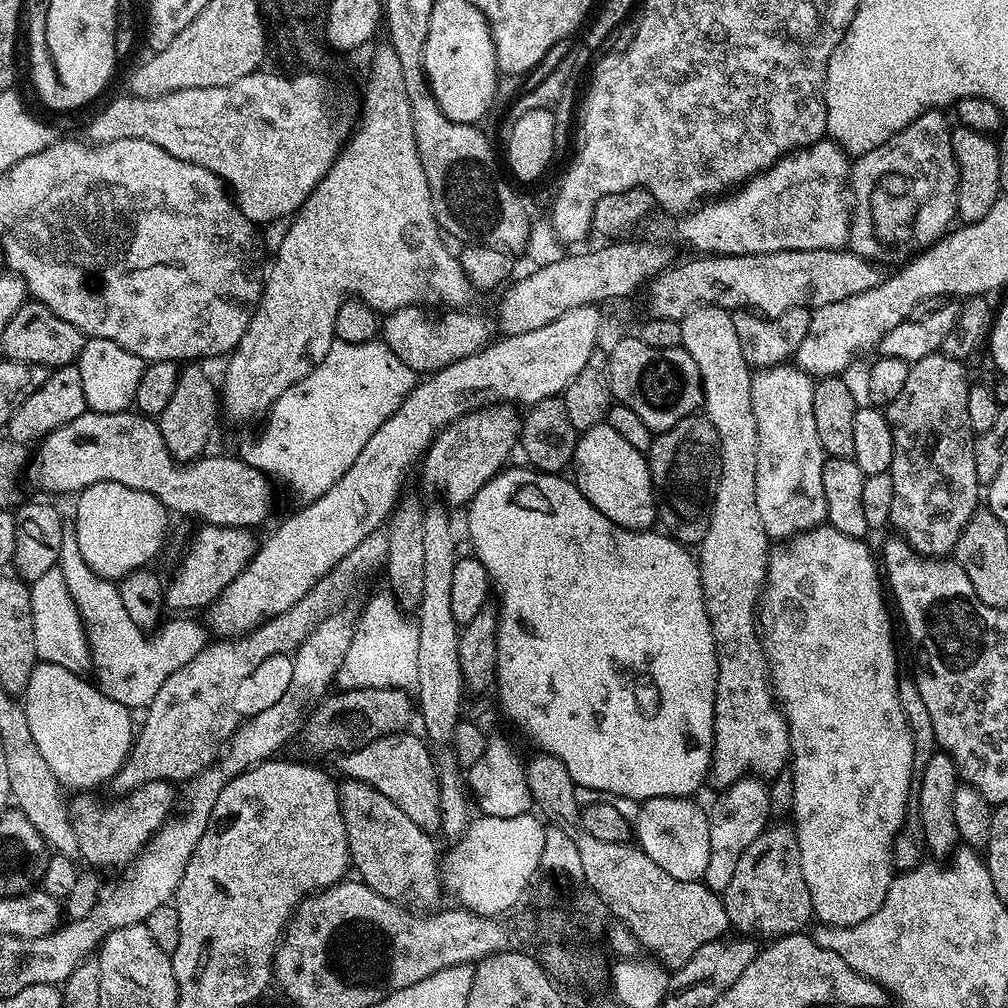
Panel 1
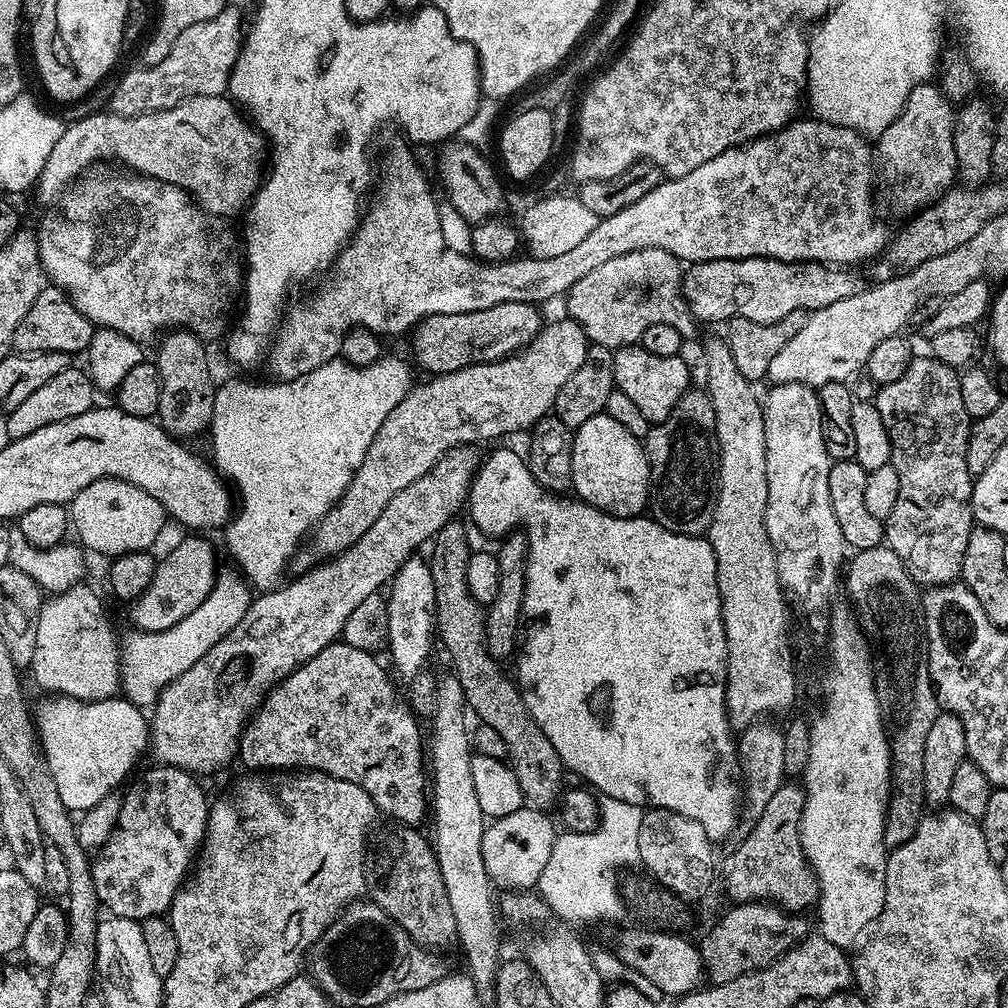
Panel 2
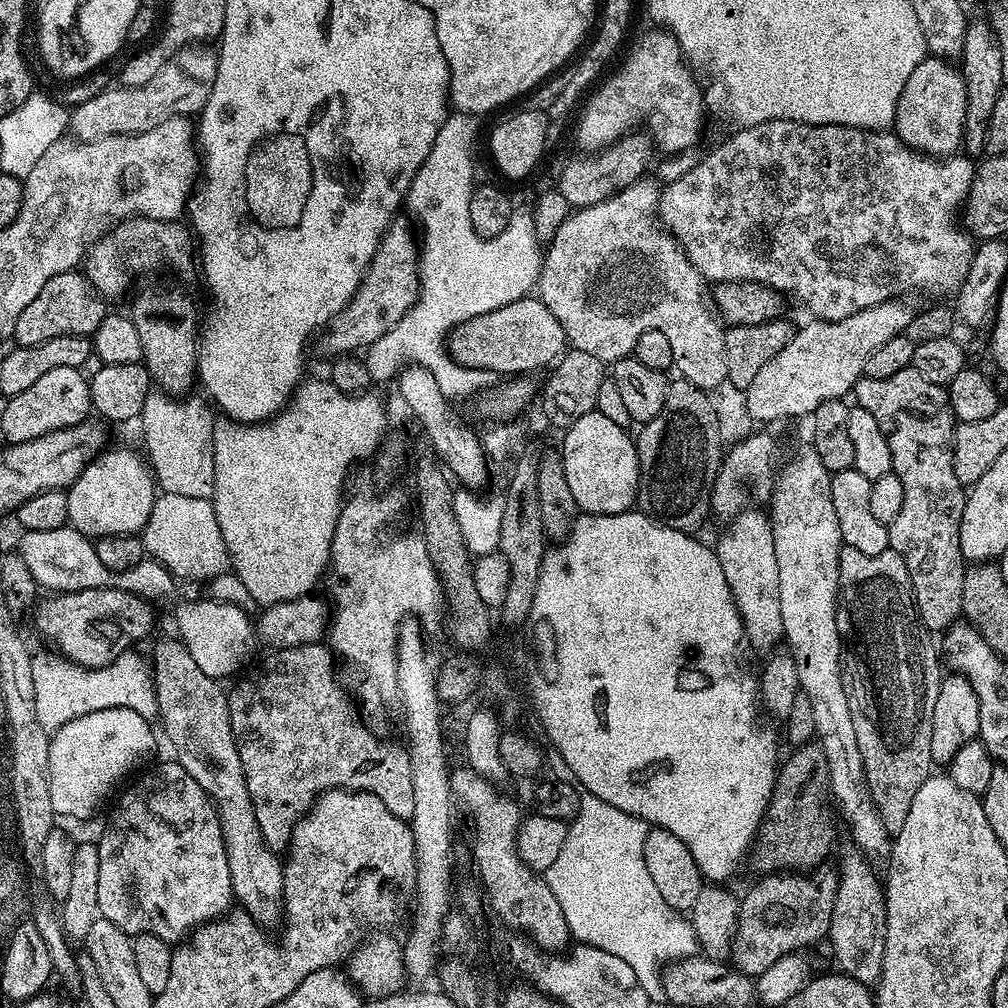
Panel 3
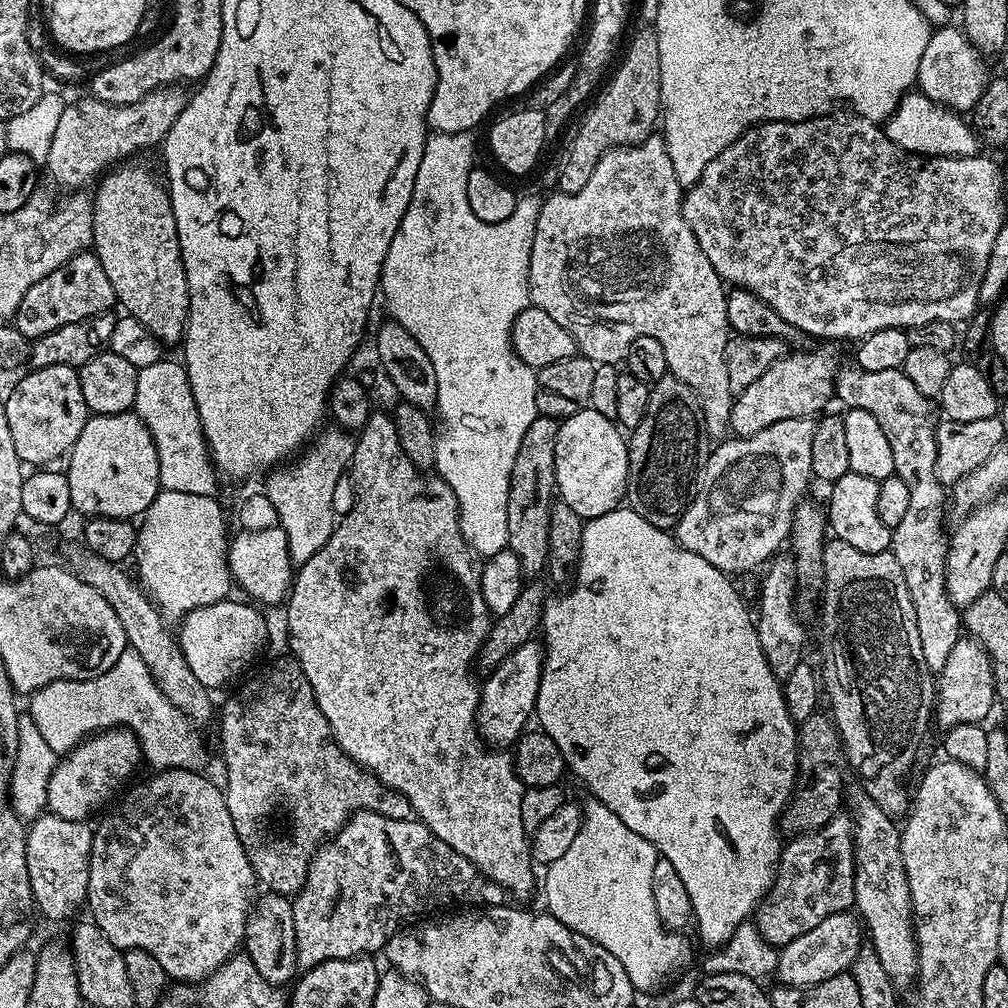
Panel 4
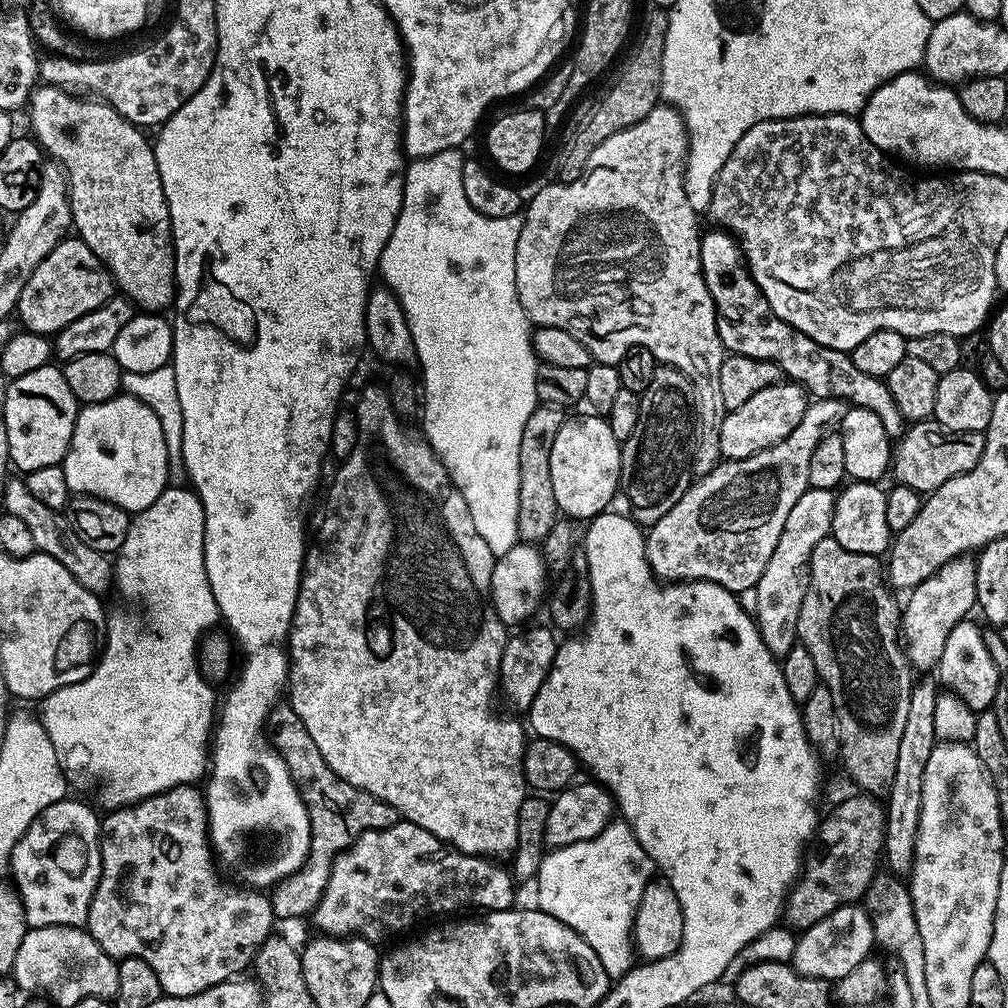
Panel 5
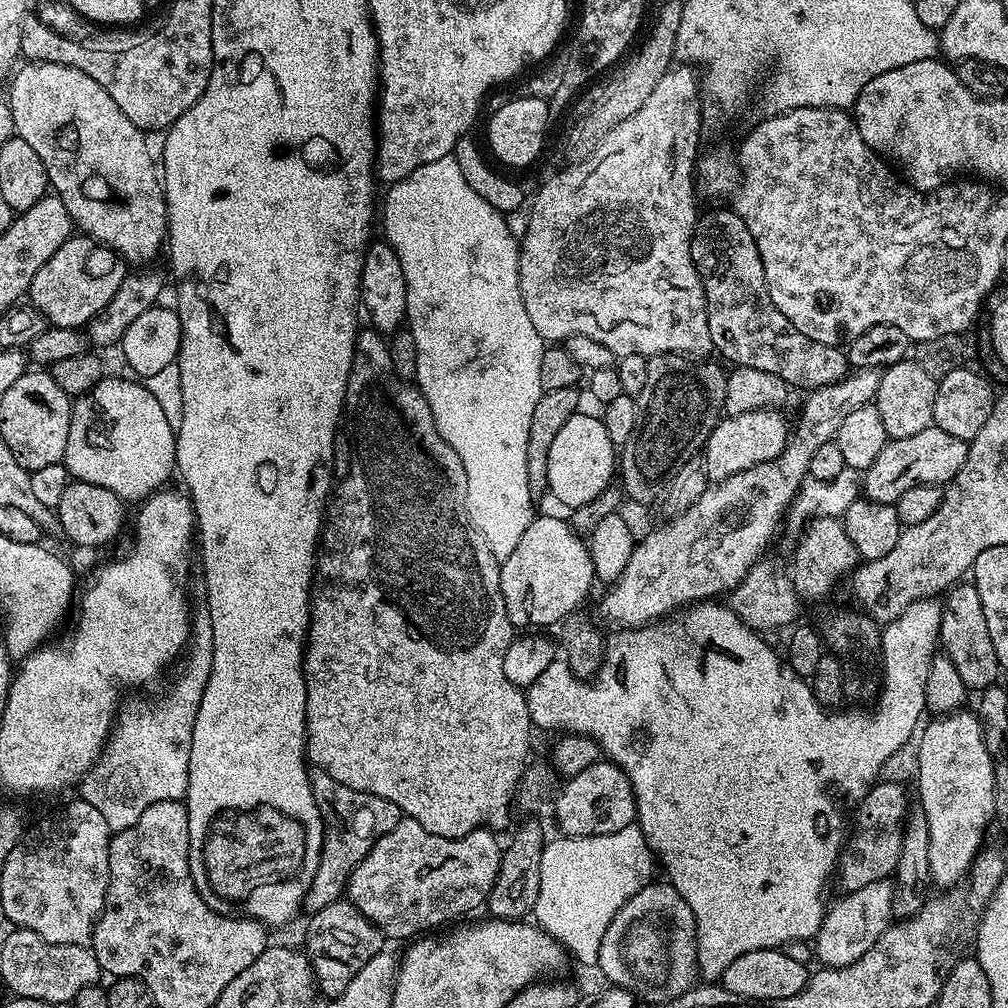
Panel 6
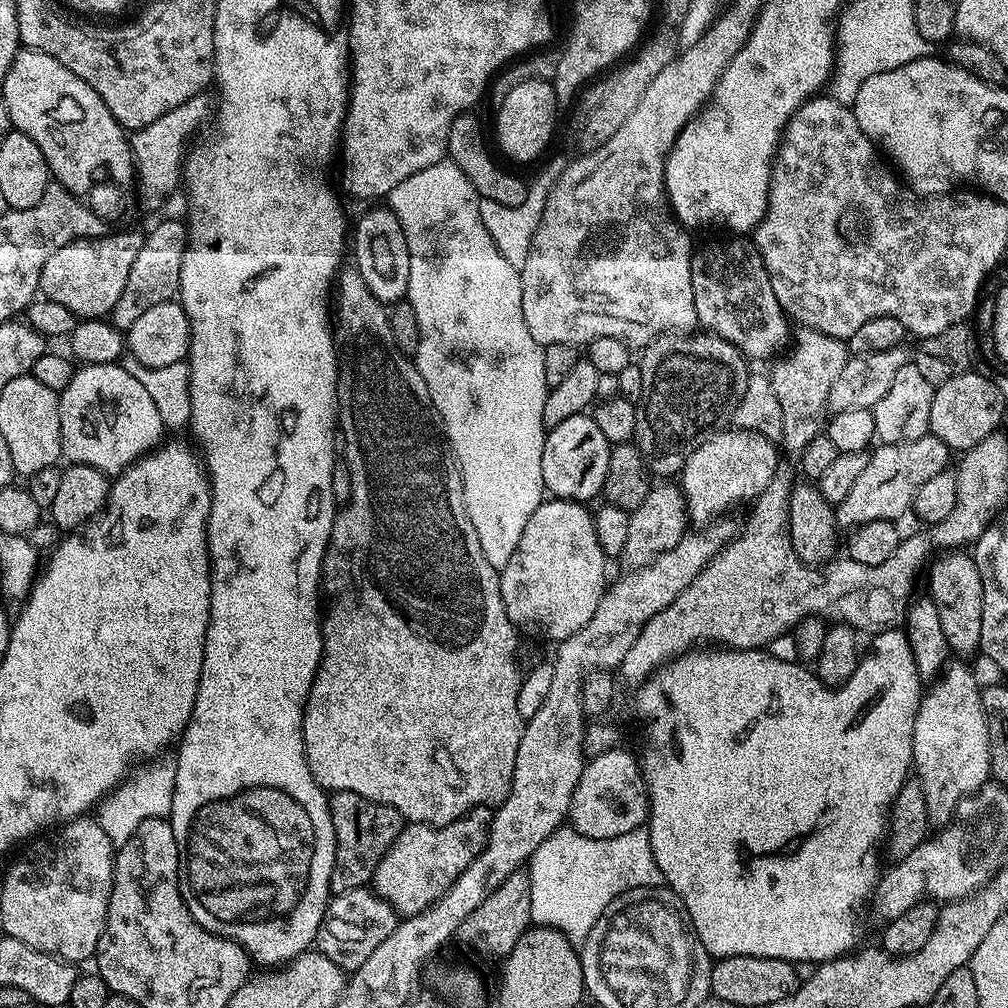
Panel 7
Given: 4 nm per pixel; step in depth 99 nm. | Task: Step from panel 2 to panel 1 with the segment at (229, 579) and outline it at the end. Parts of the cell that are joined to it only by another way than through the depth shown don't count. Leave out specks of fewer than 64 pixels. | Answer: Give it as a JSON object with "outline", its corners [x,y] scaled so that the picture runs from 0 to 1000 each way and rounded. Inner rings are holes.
{"outline":[[[64,514],[62,518],[62,550],[58,563],[62,565],[62,573],[65,573],[65,581],[69,581],[69,589],[77,601],[77,609],[83,618],[83,624],[87,630],[87,640],[91,646],[91,662],[95,667],[93,678],[105,692],[113,692],[113,696],[121,696],[128,704],[146,703],[149,696],[153,696],[153,688],[161,682],[161,677],[173,669],[173,665],[181,665],[185,657],[191,655],[194,650],[207,638],[208,631],[194,615],[190,613],[168,614],[148,630],[144,624],[133,621],[129,609],[125,609],[125,601],[121,601],[121,589],[118,582],[112,576],[96,571],[95,566],[81,554],[81,546],[77,546],[77,530],[75,529],[75,517]]]}

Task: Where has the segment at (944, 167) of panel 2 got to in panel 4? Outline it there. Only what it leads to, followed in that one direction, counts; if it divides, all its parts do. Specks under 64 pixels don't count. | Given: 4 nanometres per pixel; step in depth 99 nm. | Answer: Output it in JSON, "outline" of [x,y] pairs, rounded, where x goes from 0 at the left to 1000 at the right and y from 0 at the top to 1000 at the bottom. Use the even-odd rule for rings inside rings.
{"outline":[[[930,27],[923,42],[919,42],[919,50],[915,50],[915,62],[911,62],[908,86],[928,103],[936,103],[938,107],[943,107],[946,111],[960,113],[970,101],[978,82],[978,60],[956,37],[951,27],[944,27]]]}

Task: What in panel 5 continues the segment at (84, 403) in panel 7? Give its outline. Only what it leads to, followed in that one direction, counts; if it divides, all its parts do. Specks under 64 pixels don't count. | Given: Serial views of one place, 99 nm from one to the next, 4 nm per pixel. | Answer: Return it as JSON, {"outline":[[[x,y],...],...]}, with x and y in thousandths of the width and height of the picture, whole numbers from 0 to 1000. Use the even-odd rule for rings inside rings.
{"outline":[[[126,391],[80,404],[62,463],[68,489],[101,494],[128,510],[145,506],[169,480],[165,436],[157,413],[137,394]]]}

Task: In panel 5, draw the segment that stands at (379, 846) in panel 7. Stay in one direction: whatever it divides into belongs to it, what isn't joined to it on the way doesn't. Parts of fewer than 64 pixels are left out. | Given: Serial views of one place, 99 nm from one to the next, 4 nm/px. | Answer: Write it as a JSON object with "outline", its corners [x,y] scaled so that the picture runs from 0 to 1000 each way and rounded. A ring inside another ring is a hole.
{"outline":[[[289,701],[271,702],[268,707],[268,718],[268,733],[274,745],[278,747],[278,751],[284,756],[290,774],[298,785],[298,791],[306,805],[310,824],[308,843],[304,847],[302,858],[284,872],[271,877],[268,882],[270,905],[274,908],[275,914],[281,915],[281,913],[298,913],[301,909],[302,912],[309,910],[323,883],[323,875],[327,875],[330,855],[341,842],[352,835],[355,829],[367,823],[386,821],[396,817],[399,811],[391,804],[391,800],[335,772],[335,768],[327,764],[319,748],[315,746],[312,732],[308,732],[308,728],[302,723],[301,716],[296,708],[290,706]]]}

